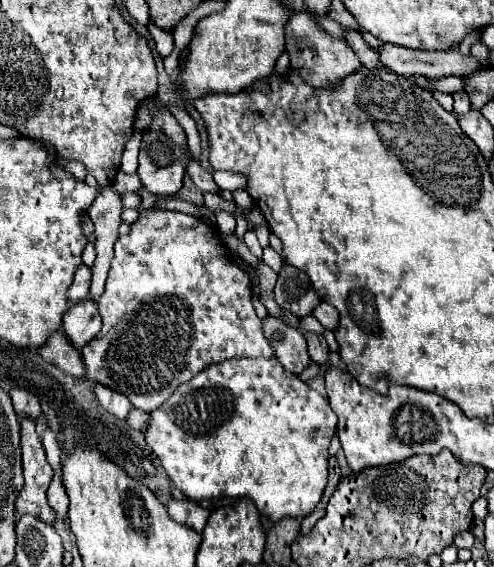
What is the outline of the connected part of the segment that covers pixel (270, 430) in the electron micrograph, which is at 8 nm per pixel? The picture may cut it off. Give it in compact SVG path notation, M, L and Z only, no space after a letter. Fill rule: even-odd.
M234 358L234 360L226 360L222 364L212 364L210 368L206 368L206 372L200 372L190 382L180 384L178 390L174 392L174 396L170 396L166 400L166 404L162 404L158 410L154 410L150 414L150 418L152 418L150 426L144 434L146 442L150 444L154 454L160 458L172 484L190 500L196 500L196 502L218 500L220 496L250 498L250 500L254 500L260 514L264 514L272 522L278 522L282 518L296 518L296 520L306 518L316 508L318 500L322 498L322 492L324 492L326 480L328 480L328 458L330 458L328 446L330 446L332 436L336 434L336 416L334 416L330 404L316 390L312 390L302 380L298 380L296 374L284 370L276 358L270 358L270 360L266 360L266 358Z

